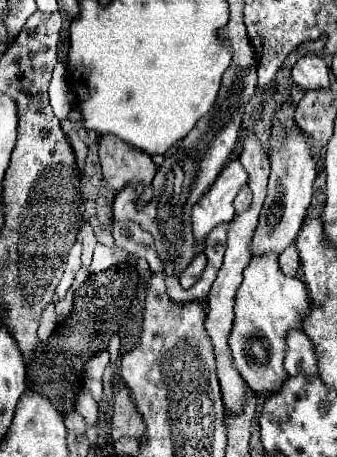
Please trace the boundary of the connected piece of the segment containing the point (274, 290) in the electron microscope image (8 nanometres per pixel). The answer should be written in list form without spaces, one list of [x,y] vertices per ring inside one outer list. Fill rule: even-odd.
[[[275,252],[253,256],[249,266],[243,270],[243,282],[237,290],[235,302],[233,332],[229,336],[237,370],[241,370],[241,376],[257,394],[273,394],[281,390],[287,378],[283,368],[285,334],[301,324],[303,316],[307,314],[307,306],[311,306],[303,282],[287,278],[279,268],[277,258],[279,254]]]

